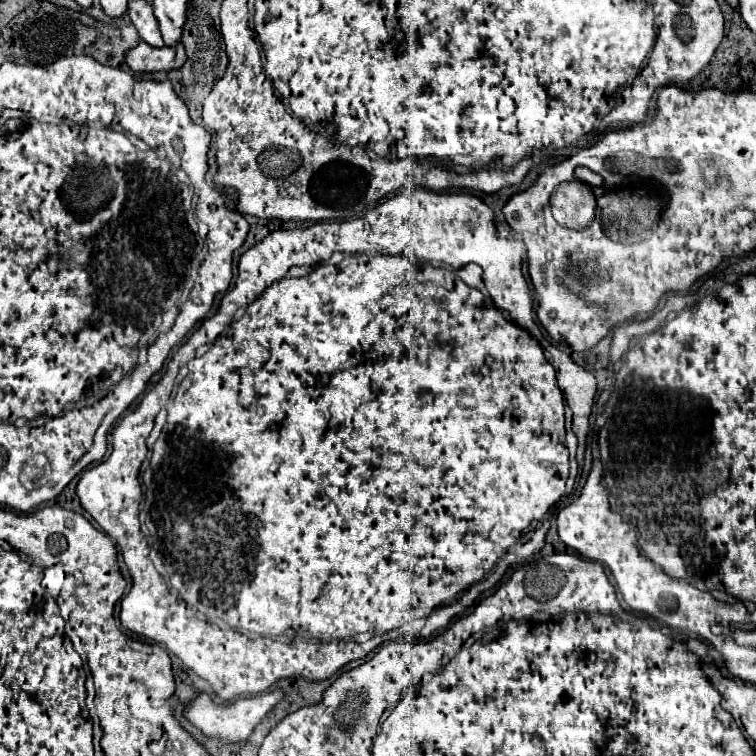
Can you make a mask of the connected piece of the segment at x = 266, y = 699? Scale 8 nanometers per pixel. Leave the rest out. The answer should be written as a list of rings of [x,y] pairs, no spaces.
[[[274,691],[274,693],[262,693],[262,695],[254,695],[248,699],[238,699],[232,705],[216,705],[212,701],[212,697],[208,697],[206,693],[200,693],[186,709],[186,717],[188,721],[192,721],[198,729],[204,731],[204,735],[208,737],[216,737],[222,743],[238,743],[238,741],[246,741],[254,727],[264,719],[264,715],[282,699],[282,691]]]

